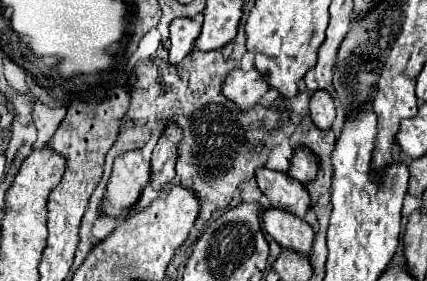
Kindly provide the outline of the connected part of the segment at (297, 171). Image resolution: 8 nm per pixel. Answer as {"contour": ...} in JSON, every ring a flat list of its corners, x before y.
{"contour":[[299,149,299,151,293,155,293,159,291,159,289,175,305,185,305,183,309,183,309,181,315,179,317,167,319,167,317,157,315,157,309,149]]}

